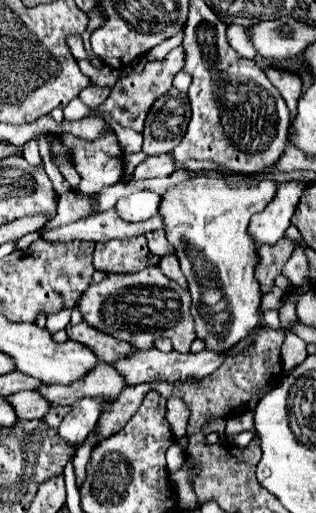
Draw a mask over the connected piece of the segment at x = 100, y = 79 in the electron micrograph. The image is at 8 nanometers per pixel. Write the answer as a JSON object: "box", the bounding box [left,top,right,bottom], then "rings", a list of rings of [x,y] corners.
{"box":[78,59,118,89],"rings":[[[85,59],[78,60],[78,65],[81,71],[90,77],[92,83],[98,85],[98,87],[108,87],[108,89],[112,89],[114,81],[118,79],[118,71],[112,69],[112,67],[108,67],[108,65],[104,65],[102,69],[96,69],[96,67],[92,67],[90,62]]]}

